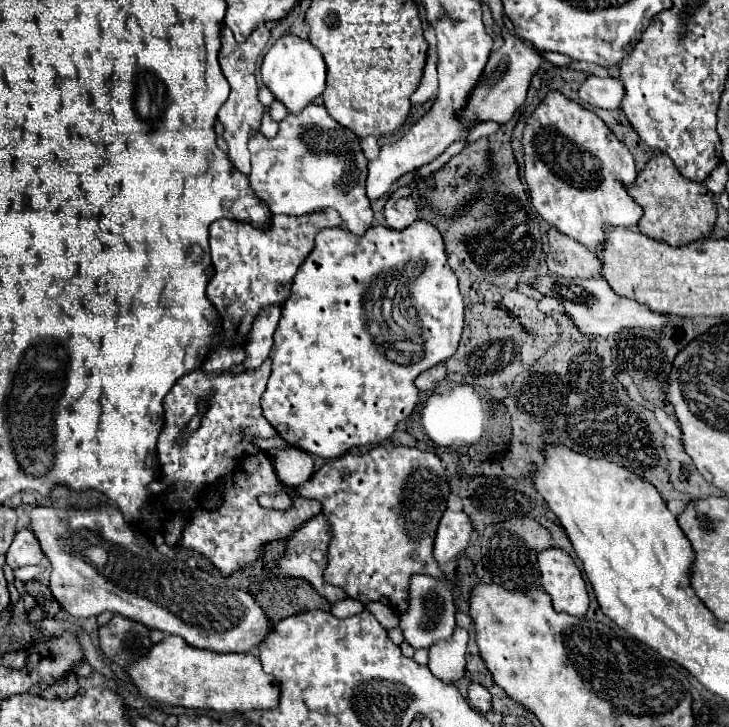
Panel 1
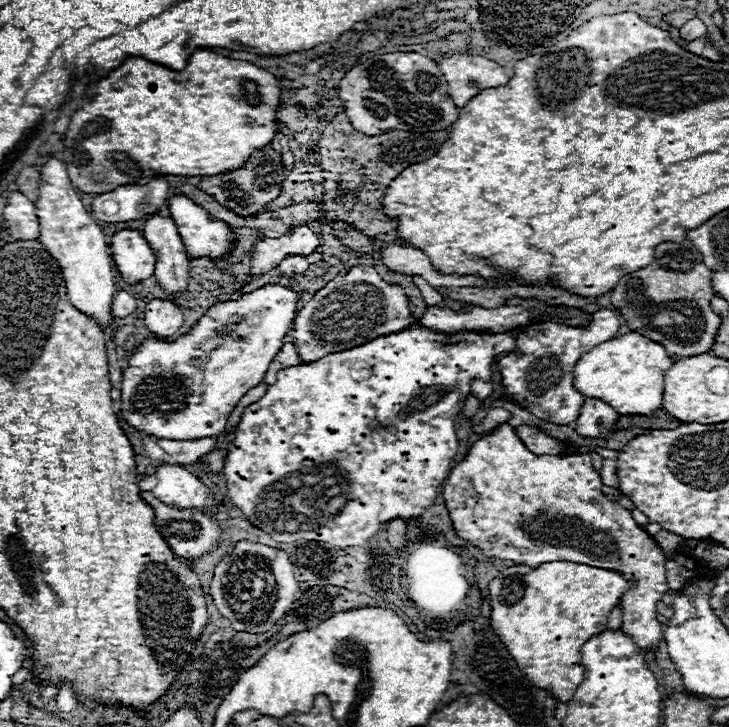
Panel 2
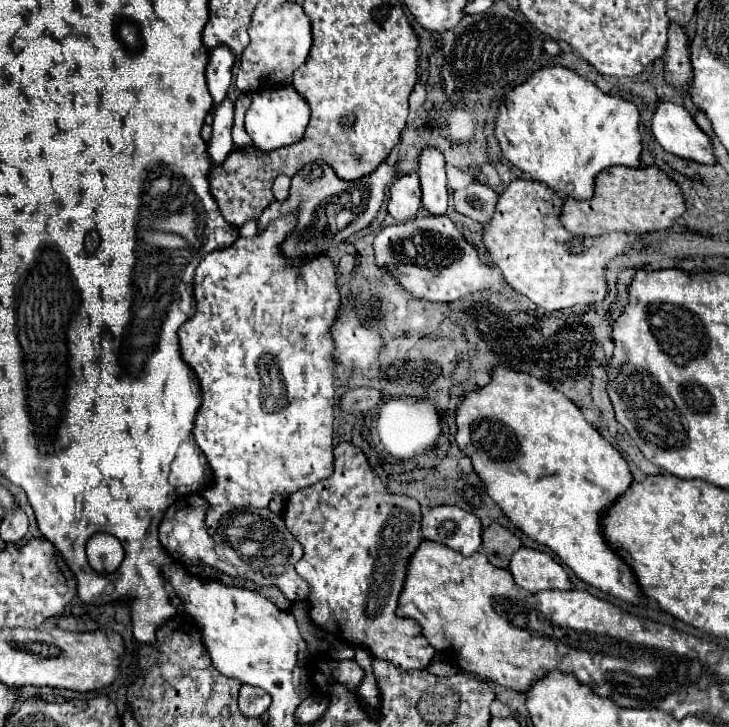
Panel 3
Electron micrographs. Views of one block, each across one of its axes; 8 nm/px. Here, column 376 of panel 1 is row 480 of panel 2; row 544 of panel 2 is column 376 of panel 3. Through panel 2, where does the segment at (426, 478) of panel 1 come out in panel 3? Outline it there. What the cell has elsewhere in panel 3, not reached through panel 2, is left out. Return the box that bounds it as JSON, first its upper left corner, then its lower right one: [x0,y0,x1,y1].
[284,442,436,670]

